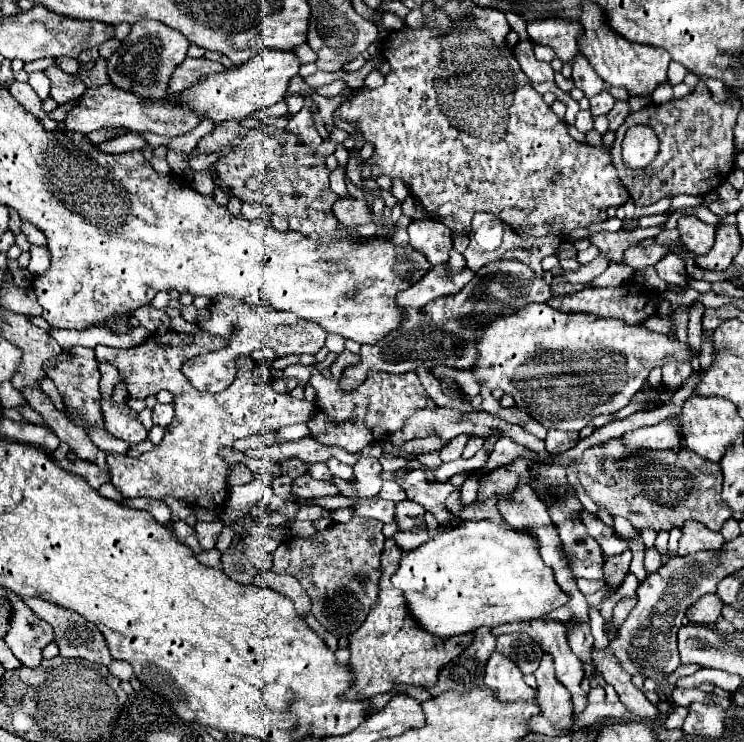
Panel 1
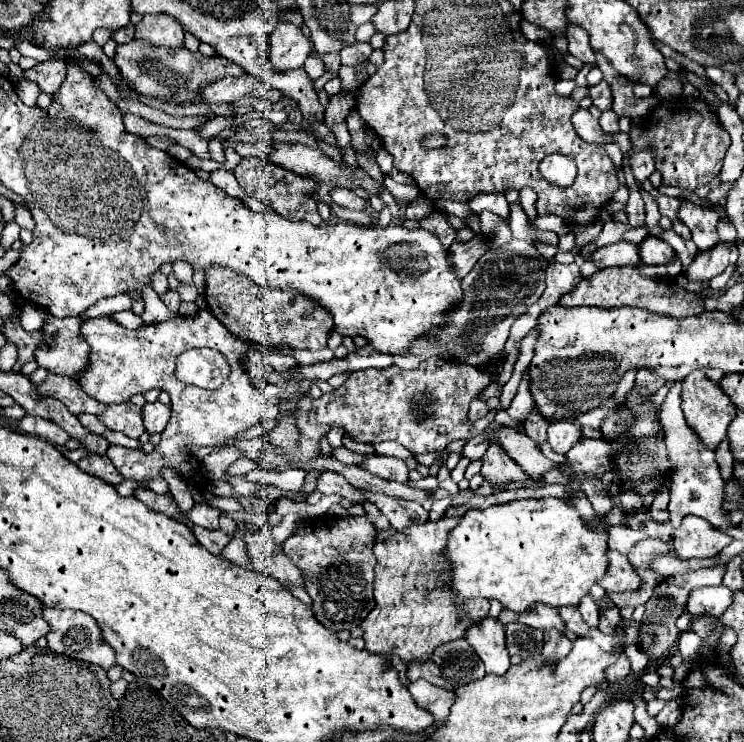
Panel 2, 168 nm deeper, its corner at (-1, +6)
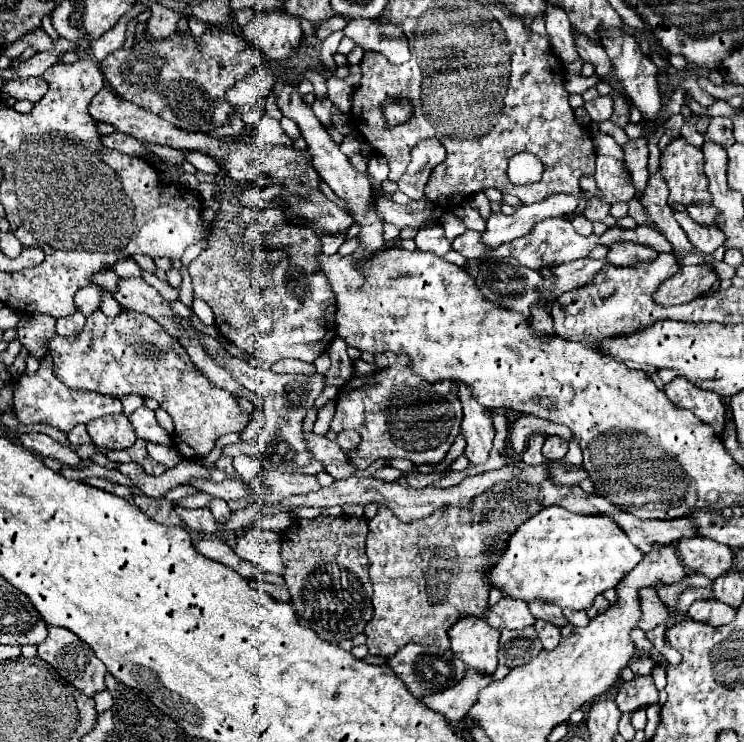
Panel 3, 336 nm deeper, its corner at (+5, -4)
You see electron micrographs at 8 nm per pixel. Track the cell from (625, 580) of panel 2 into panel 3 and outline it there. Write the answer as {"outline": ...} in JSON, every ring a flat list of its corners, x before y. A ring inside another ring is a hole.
{"outline":[[642,588,642,592,638,594,638,602,640,602,640,608,642,608,642,620,638,620,638,626,642,630,650,630,658,624,668,622,666,606,660,602,654,588]]}

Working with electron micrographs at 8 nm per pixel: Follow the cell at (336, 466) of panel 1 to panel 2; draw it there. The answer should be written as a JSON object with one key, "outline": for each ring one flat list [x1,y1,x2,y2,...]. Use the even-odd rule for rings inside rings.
{"outline":[[332,425,326,437,329,444,333,448,338,448,343,446,343,435,344,435,344,430,341,427,337,425]]}

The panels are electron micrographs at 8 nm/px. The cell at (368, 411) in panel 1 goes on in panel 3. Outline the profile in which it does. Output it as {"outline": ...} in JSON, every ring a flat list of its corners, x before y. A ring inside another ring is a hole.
{"outline":[[404,356,396,360,394,366,376,370,370,376,354,376,338,392,336,412,330,423,332,431,340,433,345,430,356,430,364,442,364,462,374,462,376,458,408,458,414,464,438,464,444,460,448,448,460,432,462,424,462,402,458,400,458,386,448,380,426,382,414,376,408,368]]}

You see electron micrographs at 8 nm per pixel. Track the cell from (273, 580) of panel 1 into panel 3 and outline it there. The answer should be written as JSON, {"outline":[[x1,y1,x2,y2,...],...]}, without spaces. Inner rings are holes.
{"outline":[[250,528,236,544,234,552,242,560,250,560,262,570,270,572,278,564,278,574,284,572,284,564,280,560,280,536,276,532,264,530,264,528]]}

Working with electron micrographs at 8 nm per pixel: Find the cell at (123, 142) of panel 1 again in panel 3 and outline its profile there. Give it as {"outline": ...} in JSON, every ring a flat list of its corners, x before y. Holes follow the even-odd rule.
{"outline":[[184,150,182,154,184,154,184,160,188,160,188,162,190,162,196,170,200,170,200,172,206,172,206,174,218,174,218,172,220,172,218,164,216,164,214,160,210,160,210,156,206,156,206,154,188,152,188,150]]}

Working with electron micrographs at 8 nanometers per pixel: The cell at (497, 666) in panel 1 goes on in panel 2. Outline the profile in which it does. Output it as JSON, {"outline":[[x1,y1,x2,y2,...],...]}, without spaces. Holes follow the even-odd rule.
{"outline":[[490,616,482,618,482,622,468,628,464,638,474,648,474,652,480,656,480,660,486,664,486,672,504,674,510,668,504,626,498,620]]}

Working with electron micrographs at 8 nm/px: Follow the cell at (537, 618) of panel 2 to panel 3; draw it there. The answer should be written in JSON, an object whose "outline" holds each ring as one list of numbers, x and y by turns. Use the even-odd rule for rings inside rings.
{"outline":[[502,598,490,610,486,608,486,622,496,630,504,630,504,628,534,626,536,618,530,614,530,608,526,602]]}

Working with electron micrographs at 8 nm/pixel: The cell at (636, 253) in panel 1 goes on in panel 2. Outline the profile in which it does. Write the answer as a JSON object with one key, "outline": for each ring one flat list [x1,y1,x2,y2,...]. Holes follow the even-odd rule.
{"outline":[[630,242,608,244,608,246,602,246,602,248,596,248,584,260,594,262,594,266,598,270,612,268,612,266,624,266,624,264,632,264,632,262,640,262,638,244,630,244]]}

